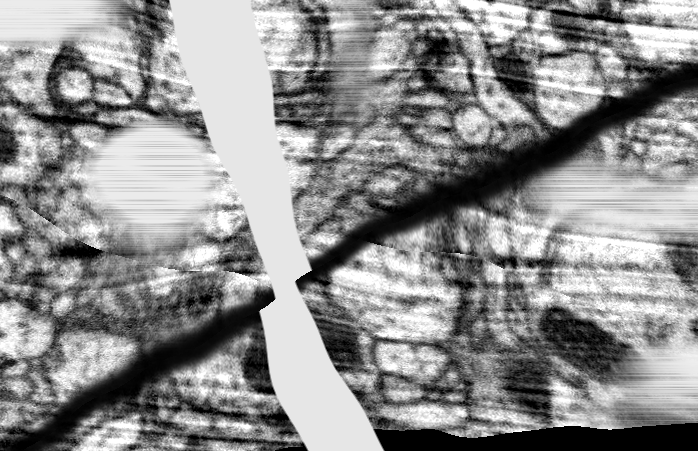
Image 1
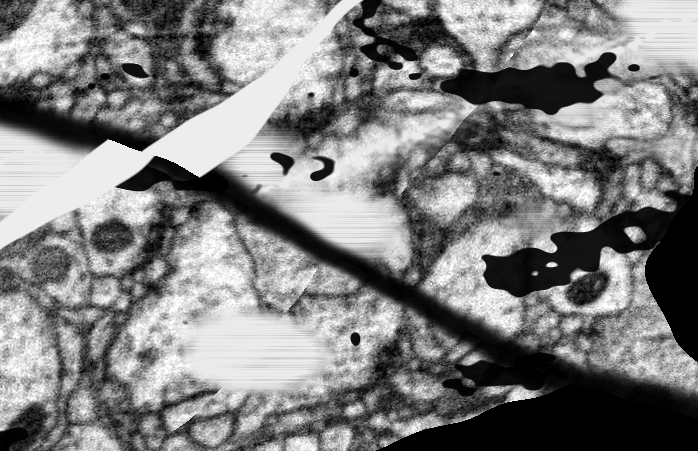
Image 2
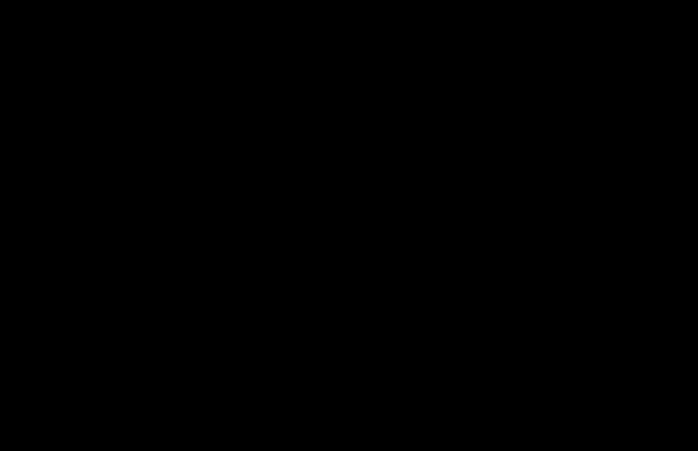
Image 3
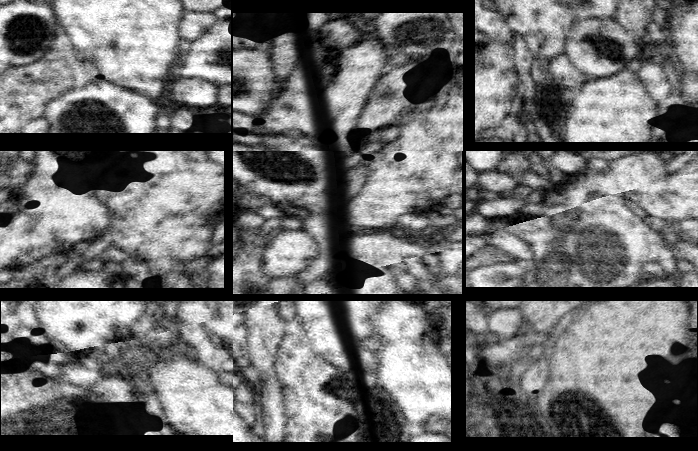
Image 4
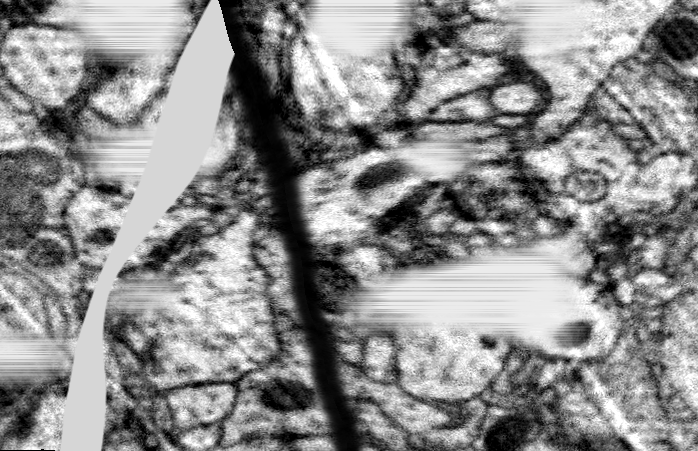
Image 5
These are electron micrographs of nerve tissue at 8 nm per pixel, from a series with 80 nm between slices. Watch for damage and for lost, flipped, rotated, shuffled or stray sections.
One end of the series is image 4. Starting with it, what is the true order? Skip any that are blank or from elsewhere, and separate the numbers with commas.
4, 1, 5, 2

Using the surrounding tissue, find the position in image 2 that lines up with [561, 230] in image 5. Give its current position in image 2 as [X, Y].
[564, 158]

